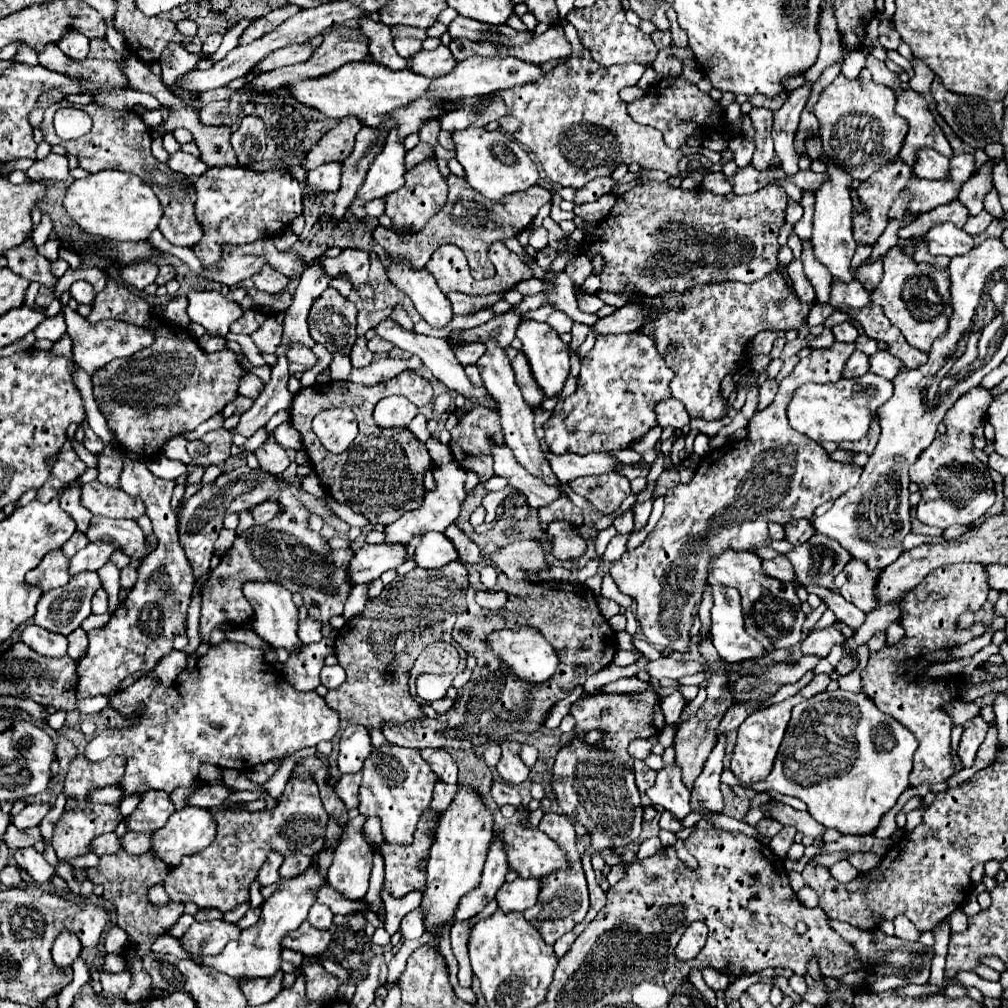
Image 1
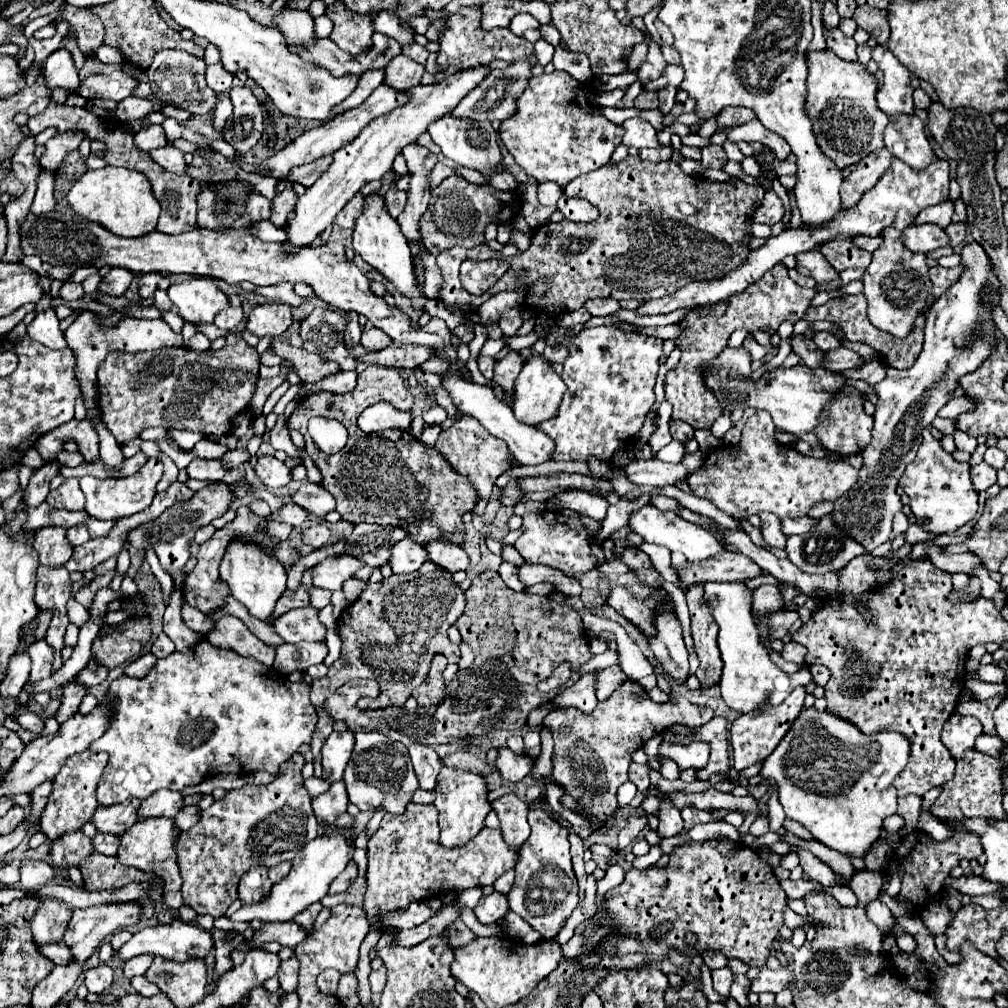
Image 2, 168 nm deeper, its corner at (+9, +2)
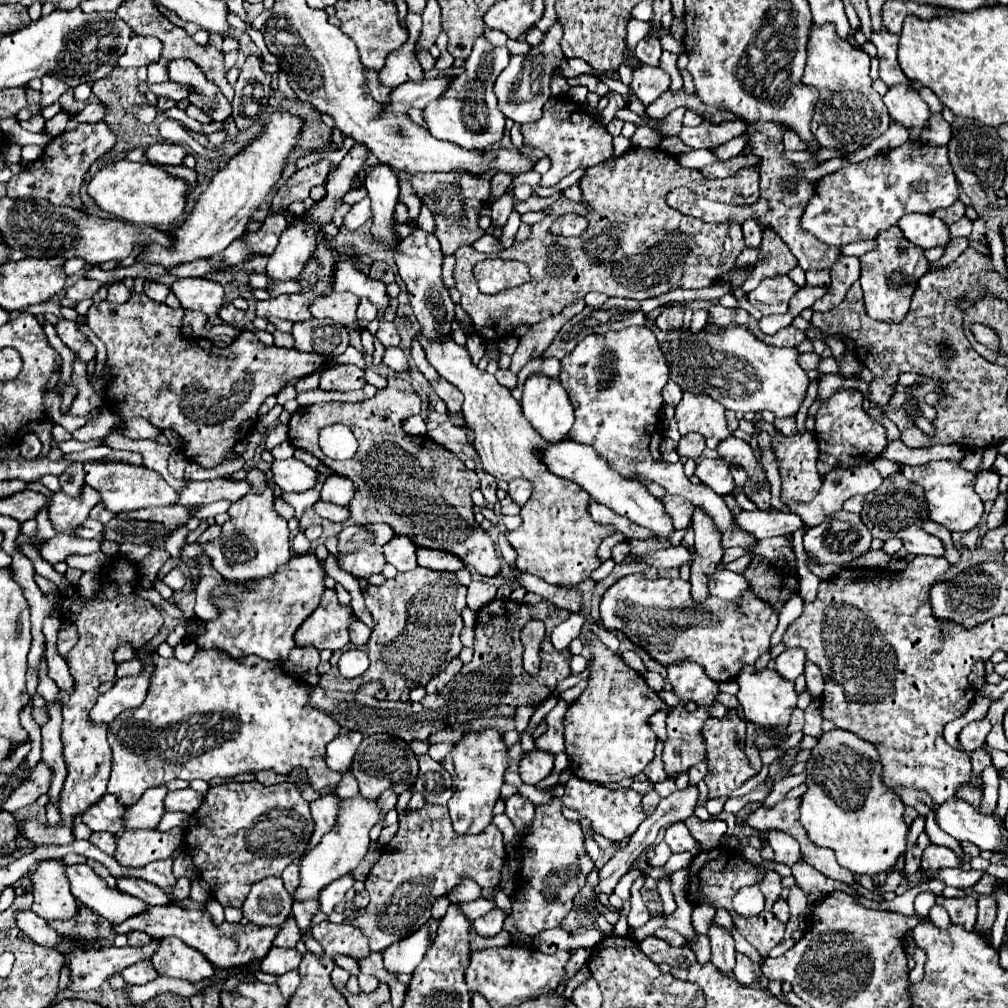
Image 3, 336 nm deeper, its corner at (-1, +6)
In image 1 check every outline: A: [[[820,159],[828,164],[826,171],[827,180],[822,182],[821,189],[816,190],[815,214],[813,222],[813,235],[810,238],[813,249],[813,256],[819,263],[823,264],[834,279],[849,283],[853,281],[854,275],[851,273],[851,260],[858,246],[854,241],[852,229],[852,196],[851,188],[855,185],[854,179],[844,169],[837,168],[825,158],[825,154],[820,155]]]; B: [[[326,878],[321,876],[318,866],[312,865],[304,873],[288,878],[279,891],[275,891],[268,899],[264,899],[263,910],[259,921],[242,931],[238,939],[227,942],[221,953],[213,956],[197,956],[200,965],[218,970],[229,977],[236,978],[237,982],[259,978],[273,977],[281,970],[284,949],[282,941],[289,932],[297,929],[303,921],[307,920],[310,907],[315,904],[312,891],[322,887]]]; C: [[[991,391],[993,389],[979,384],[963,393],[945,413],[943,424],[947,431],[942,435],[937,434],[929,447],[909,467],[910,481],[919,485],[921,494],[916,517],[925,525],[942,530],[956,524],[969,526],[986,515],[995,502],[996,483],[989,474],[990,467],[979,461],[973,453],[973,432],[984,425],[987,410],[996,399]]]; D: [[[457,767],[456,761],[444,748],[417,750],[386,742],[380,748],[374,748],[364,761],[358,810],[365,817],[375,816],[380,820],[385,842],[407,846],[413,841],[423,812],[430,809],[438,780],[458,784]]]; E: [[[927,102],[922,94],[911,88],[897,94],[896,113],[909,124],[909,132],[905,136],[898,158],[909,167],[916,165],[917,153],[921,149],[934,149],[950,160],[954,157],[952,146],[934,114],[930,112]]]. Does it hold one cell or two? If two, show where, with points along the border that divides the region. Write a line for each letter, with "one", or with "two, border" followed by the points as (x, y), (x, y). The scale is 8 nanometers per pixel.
A: one
B: one
C: one
D: two, border (420, 750), (420, 756), (436, 774), (438, 779)
E: one

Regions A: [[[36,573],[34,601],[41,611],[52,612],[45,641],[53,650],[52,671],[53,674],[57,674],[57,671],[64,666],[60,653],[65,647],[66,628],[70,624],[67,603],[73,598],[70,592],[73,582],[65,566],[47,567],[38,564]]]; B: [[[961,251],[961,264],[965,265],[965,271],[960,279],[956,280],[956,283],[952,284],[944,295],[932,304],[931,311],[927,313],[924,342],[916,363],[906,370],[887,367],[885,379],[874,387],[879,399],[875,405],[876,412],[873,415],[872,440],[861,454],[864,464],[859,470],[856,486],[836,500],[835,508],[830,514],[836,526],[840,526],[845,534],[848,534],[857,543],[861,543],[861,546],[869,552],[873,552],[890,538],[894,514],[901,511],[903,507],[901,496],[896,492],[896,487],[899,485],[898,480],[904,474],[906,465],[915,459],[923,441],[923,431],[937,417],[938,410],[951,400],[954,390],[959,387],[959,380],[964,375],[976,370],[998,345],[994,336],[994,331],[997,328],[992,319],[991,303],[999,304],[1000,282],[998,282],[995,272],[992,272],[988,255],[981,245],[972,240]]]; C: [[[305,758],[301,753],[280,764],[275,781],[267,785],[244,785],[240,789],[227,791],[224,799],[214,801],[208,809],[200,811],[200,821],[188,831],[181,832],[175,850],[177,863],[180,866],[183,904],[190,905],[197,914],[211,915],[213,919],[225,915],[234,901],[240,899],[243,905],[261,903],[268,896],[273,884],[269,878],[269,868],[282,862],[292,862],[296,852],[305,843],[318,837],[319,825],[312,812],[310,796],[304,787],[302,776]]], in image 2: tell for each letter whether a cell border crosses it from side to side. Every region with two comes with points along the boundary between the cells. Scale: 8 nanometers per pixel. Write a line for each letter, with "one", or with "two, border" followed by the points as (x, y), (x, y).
A: one
B: one
C: two, border (268, 868), (262, 864), (254, 864), (238, 881), (238, 898)

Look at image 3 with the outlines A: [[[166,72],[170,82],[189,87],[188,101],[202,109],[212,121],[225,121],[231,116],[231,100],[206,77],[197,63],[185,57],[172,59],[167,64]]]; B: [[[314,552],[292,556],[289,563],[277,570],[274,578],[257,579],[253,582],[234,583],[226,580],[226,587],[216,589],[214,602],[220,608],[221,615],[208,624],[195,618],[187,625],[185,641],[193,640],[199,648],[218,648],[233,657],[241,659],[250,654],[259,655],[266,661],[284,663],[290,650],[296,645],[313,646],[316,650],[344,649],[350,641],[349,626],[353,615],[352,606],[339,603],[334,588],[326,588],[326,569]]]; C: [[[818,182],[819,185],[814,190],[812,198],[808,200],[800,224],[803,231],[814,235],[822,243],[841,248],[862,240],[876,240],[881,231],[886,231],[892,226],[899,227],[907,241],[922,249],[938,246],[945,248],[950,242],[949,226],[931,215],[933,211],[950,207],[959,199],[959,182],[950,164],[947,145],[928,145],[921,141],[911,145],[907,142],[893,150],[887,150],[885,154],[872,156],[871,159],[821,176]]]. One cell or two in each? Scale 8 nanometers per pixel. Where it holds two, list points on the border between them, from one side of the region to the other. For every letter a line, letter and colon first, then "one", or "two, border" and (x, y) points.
A: one
B: two, border (327, 589), (321, 596), (317, 606), (294, 632), (293, 638), (296, 644)
C: two, border (930, 214), (905, 214), (899, 220), (897, 226)

